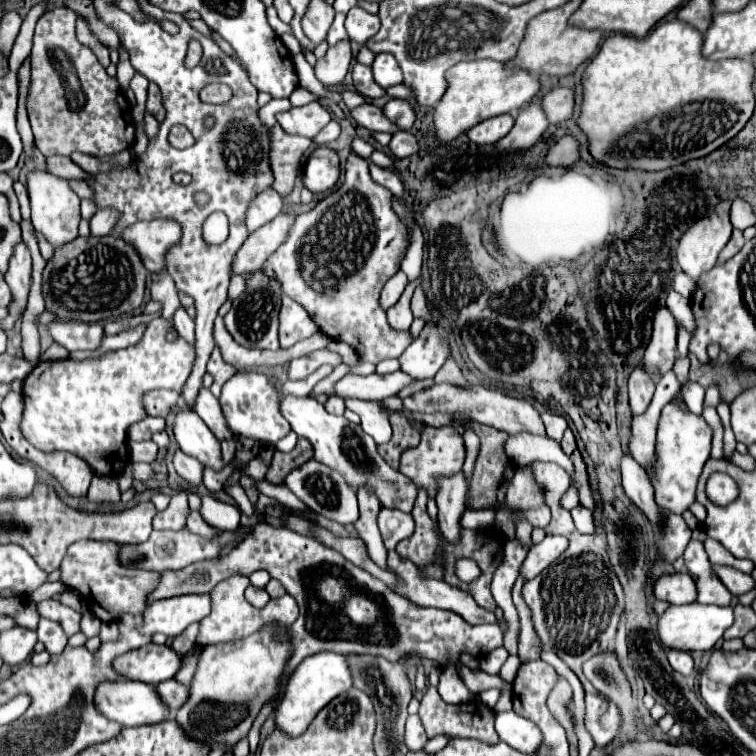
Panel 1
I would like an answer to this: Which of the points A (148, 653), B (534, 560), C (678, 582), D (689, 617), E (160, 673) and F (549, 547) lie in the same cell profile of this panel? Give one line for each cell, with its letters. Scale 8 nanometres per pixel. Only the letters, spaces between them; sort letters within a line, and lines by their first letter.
A E
B F
C
D

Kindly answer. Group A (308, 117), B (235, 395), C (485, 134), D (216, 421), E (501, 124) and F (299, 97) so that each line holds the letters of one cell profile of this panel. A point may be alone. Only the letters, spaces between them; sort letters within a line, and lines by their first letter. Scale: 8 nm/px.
A
B
C E
D
F

